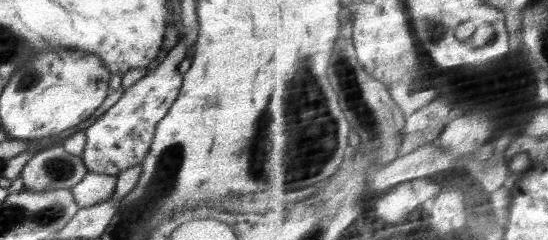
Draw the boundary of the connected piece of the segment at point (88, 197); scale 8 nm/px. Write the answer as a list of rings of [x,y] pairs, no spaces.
[[[88,171],[78,184],[70,188],[70,192],[79,208],[87,208],[110,199],[115,193],[116,185],[117,175]]]

